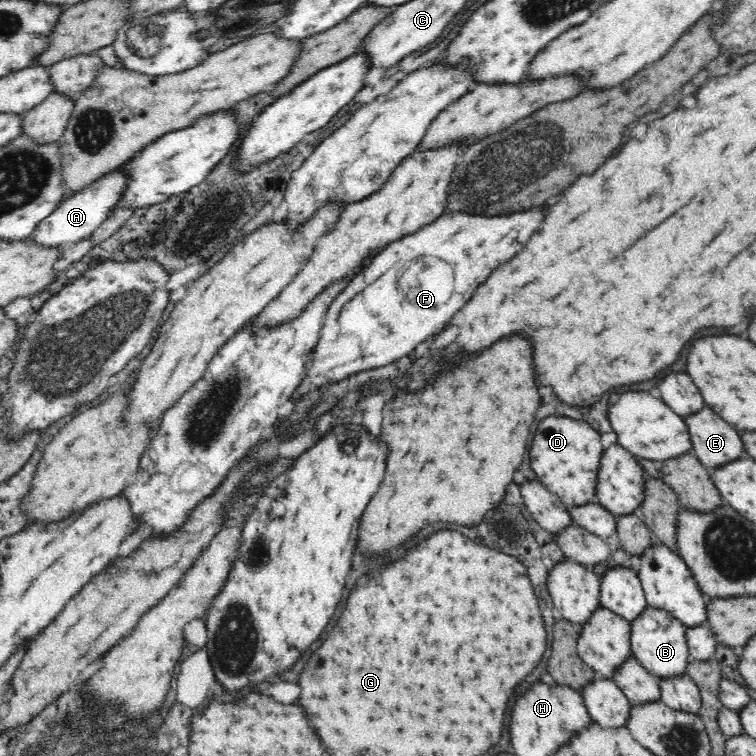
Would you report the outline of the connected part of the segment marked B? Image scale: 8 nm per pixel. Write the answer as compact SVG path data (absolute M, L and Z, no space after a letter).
M646 606L644 610L630 621L630 651L632 656L650 673L668 678L686 673L686 664L690 661L686 645L686 628L675 616L665 610Z

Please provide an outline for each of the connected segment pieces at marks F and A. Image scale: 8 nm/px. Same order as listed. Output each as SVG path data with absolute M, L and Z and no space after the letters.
M540 206L528 212L512 212L506 216L474 216L464 214L461 210L446 211L418 232L389 243L328 307L324 326L319 332L320 340L311 354L310 368L290 399L296 400L308 390L320 388L328 382L337 383L346 379L348 374L355 375L357 372L392 364L394 360L410 354L412 348L420 342L432 340L474 296L476 288L490 276L490 272L520 252L530 234L540 228L544 220L542 210L544 208Z
M118 169L106 173L91 185L84 187L80 192L66 197L52 214L44 220L40 220L30 239L36 245L48 248L64 248L64 246L88 239L88 236L107 219L110 210L114 209L116 202L120 200L124 188L126 188L126 179Z

